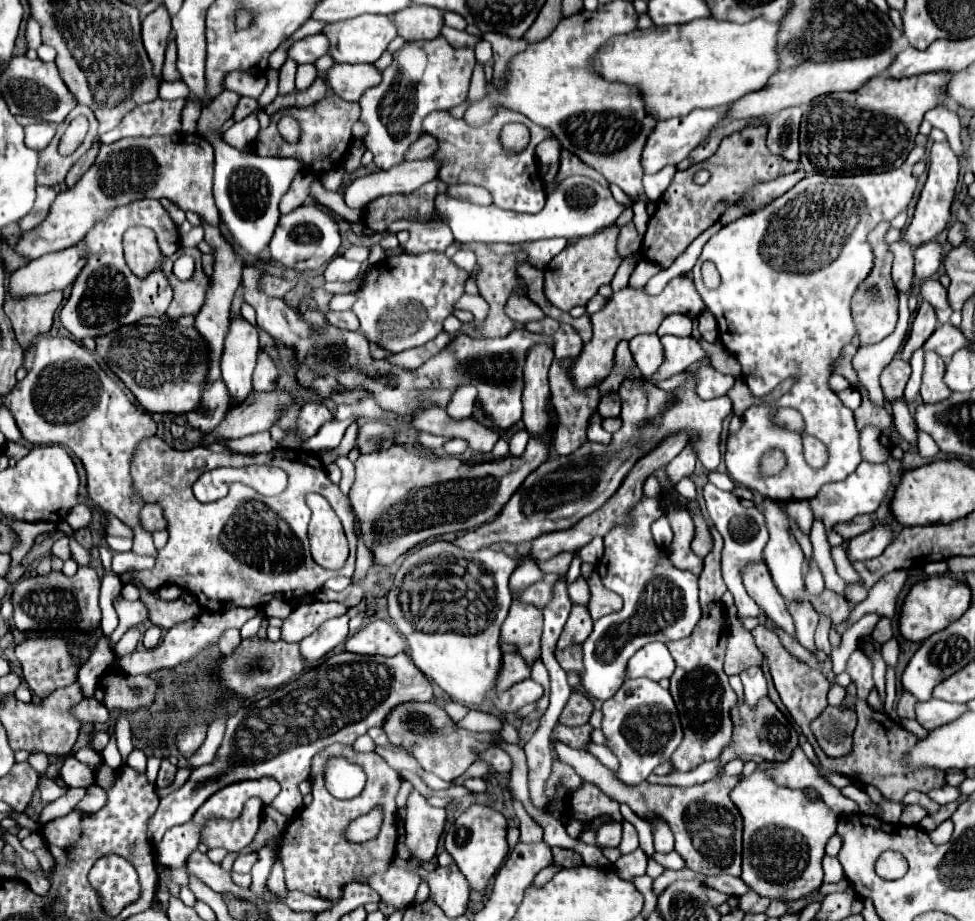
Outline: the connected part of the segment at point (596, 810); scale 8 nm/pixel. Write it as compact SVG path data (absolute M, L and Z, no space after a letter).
M583 783L575 793L571 793L569 809L571 809L571 817L579 821L591 821L603 813L611 815L615 821L623 819L619 811L619 803L609 799L605 793L601 793L599 787L591 783Z

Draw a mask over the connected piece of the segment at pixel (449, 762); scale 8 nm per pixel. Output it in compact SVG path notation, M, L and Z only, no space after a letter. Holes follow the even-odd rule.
M415 701L395 707L389 713L383 729L391 743L403 745L409 751L413 751L419 765L425 771L435 773L443 781L453 781L455 777L465 773L467 767L473 761L477 761L477 753L485 751L487 745L491 747L497 739L503 739L507 743L515 743L515 745L519 743L519 729L509 723L503 725L501 733L473 733L473 731L455 727L455 723L449 717L445 721L445 709L441 709L433 703L415 703ZM445 725L447 725L447 729L445 729Z

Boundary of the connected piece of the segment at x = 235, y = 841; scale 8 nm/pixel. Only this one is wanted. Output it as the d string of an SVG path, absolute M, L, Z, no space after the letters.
M253 797L247 801L243 813L235 821L227 819L207 821L207 825L203 827L201 841L209 849L223 847L227 851L239 853L243 847L247 847L253 841L259 829L259 821L261 821L261 799Z

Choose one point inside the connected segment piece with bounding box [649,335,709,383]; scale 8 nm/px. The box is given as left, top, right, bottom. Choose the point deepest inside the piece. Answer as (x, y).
(682, 352)

